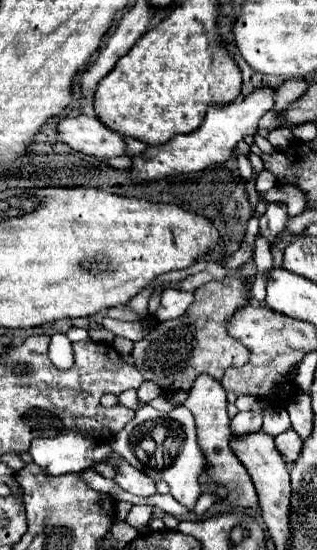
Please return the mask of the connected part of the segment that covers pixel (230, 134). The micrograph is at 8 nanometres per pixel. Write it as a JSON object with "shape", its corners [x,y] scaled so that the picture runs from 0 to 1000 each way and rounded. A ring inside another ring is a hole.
{"shape":[[[823,160],[823,164],[804,164],[798,171],[785,171],[779,178],[767,178],[760,185],[735,185],[703,196],[666,193],[640,225],[628,229],[628,236],[615,236],[603,244],[552,247],[527,262],[508,262],[508,265],[470,265],[445,284],[413,287],[413,295],[420,295],[407,305],[413,327],[420,331],[495,331],[495,327],[533,324],[546,316],[628,313],[659,302],[716,295],[735,284],[754,255],[767,255],[773,247],[811,244],[817,215],[836,204],[849,204],[855,193],[868,189],[861,171],[868,167],[855,160]]]}

